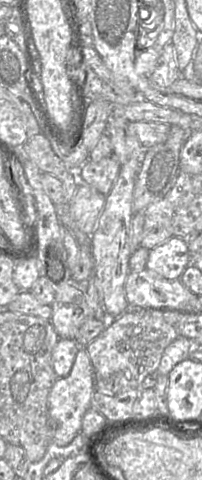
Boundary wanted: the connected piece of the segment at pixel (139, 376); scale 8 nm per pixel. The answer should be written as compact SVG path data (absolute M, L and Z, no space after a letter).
M128 309L117 317L86 350L90 356L96 390L115 395L137 388L144 378L156 371L166 347L179 334L163 315L163 309Z

